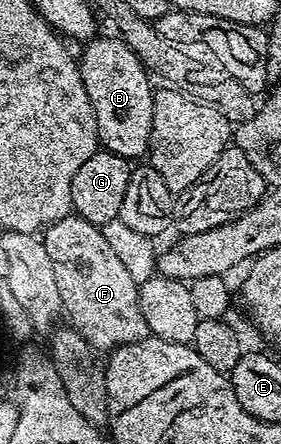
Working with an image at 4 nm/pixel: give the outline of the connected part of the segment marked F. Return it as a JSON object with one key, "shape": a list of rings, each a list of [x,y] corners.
{"shape":[[[73,212],[47,227],[43,231],[42,241],[54,264],[54,280],[58,280],[60,305],[66,318],[68,314],[72,321],[69,322],[71,329],[88,339],[97,351],[111,352],[117,346],[140,342],[149,337],[149,333],[142,316],[138,286],[100,229]]]}

